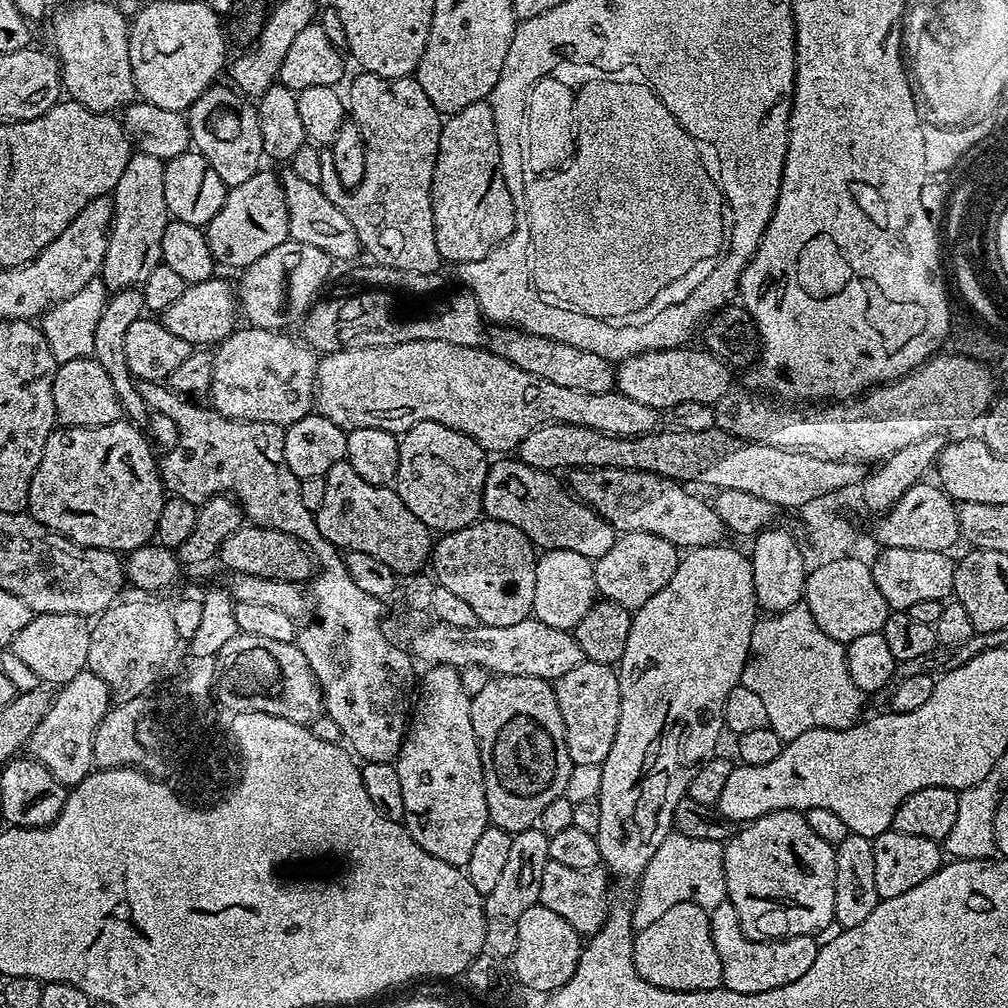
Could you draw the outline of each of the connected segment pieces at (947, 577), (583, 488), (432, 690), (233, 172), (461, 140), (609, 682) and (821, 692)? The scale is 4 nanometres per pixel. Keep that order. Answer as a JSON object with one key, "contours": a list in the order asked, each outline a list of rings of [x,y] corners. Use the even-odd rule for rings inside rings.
{"contours":[[[[881,548],[877,561],[872,565],[874,583],[882,598],[886,598],[889,609],[906,612],[918,602],[944,602],[952,596],[956,566],[948,552],[938,550],[902,550]]],[[[577,468],[571,476],[572,495],[593,508],[617,533],[658,534],[658,538],[666,538],[681,550],[714,548],[725,543],[726,527],[715,507],[700,496],[691,496],[681,481],[653,472],[627,472],[624,468]]],[[[438,664],[427,671],[419,681],[410,727],[394,761],[402,786],[402,823],[426,854],[434,854],[434,858],[442,858],[442,862],[450,862],[455,868],[464,868],[482,830],[490,827],[484,763],[474,738],[474,722],[470,722],[472,697],[464,691],[457,669]]],[[[214,82],[210,85],[192,103],[192,107],[188,109],[186,115],[195,151],[207,158],[214,166],[214,170],[218,170],[218,178],[222,178],[225,186],[237,188],[242,186],[242,182],[246,182],[246,178],[250,178],[254,173],[261,171],[260,160],[265,159],[264,147],[262,146],[262,130],[260,129],[260,114],[257,105],[249,97],[241,94],[235,87],[229,86],[227,83],[225,83],[226,85],[220,83]]],[[[479,100],[462,110],[451,113],[443,121],[438,141],[437,160],[432,182],[432,206],[436,227],[438,254],[441,261],[453,260],[456,266],[466,262],[478,262],[486,254],[494,252],[516,228],[518,204],[514,194],[506,186],[500,169],[498,134],[494,130],[494,114],[487,100]]],[[[585,660],[574,670],[562,674],[554,682],[558,710],[562,710],[562,722],[566,734],[566,750],[573,764],[594,766],[603,764],[614,746],[614,734],[618,734],[620,721],[620,678],[617,669],[610,664]]],[[[797,606],[769,615],[752,632],[752,647],[742,682],[766,706],[768,727],[785,742],[815,728],[850,728],[861,719],[866,694],[854,686],[846,666],[846,648],[822,634],[810,610]]]]}

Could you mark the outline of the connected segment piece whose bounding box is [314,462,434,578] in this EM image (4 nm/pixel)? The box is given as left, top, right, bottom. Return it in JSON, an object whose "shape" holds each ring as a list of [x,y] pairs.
{"shape":[[[347,462],[330,466],[324,481],[326,495],[314,515],[318,530],[337,549],[376,556],[400,578],[421,571],[429,563],[434,547],[433,533],[410,514],[406,502],[402,502],[395,490],[358,478]]]}

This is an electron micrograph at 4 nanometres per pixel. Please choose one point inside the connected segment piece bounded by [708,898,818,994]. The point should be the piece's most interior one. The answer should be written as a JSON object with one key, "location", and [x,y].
{"location":[749,966]}

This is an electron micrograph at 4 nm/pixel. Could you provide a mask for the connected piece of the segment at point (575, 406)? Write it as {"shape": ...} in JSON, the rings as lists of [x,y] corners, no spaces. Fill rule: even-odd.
{"shape":[[[411,340],[394,346],[347,348],[319,357],[317,413],[339,428],[373,428],[403,434],[418,422],[438,422],[466,434],[485,453],[508,454],[530,430],[543,424],[590,426],[611,436],[646,436],[657,431],[661,413],[615,390],[590,394],[526,374],[487,347],[454,346],[441,340]]]}

